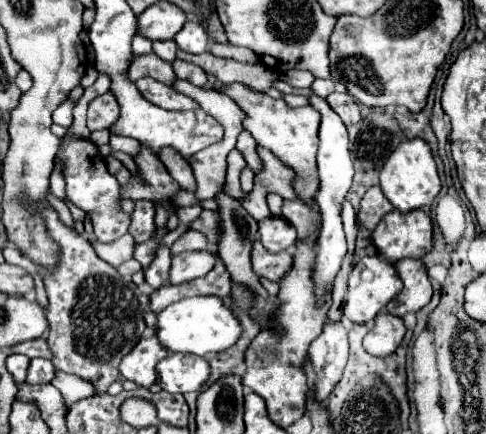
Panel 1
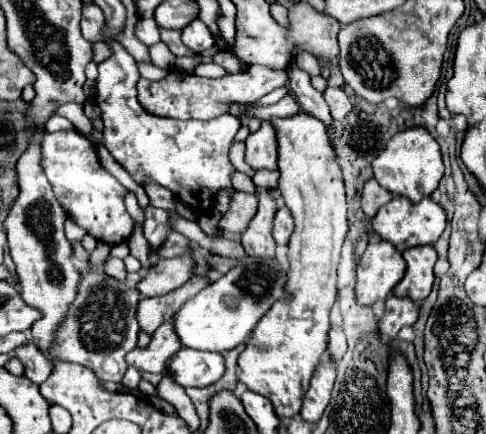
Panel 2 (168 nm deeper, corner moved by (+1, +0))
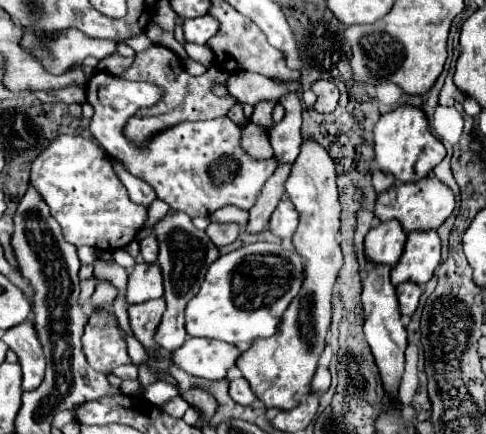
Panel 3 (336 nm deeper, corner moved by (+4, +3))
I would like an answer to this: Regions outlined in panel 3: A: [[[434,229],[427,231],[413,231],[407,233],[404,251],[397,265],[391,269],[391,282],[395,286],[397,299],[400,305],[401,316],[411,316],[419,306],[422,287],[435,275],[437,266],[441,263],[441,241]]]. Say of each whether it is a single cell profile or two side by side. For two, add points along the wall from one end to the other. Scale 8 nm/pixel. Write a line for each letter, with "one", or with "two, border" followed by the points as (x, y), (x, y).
A: two, border (395, 286), (405, 280), (412, 280), (421, 287)

